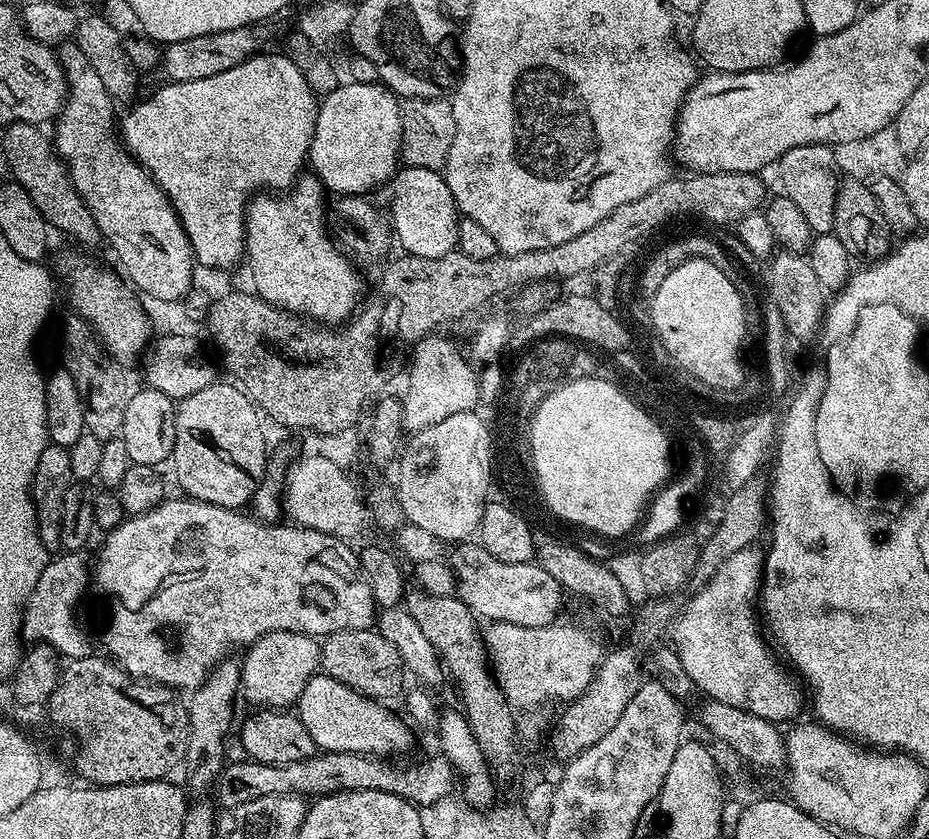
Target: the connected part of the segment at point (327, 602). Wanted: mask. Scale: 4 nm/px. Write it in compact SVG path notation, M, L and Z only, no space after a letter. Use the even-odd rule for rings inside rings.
M166 498L154 510L146 514L128 516L121 521L103 537L104 545L101 546L96 560L94 556L94 567L90 572L91 591L93 593L96 591L100 595L100 600L104 603L109 618L112 619L104 632L103 651L137 680L165 684L173 690L181 690L180 688L194 690L212 673L213 668L231 653L228 652L231 648L247 649L255 640L271 632L297 632L303 636L323 638L338 630L366 630L375 625L378 609L374 602L374 594L370 590L370 582L366 582L366 574L360 568L359 555L354 548L352 552L351 543L339 540L330 534L322 534L318 530L301 528L299 524L265 522L235 508L223 508L214 506L210 502L198 502L187 498L179 499Z

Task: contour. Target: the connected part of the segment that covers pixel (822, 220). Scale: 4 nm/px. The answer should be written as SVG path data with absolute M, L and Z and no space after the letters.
M827 144L794 146L794 150L786 150L786 154L780 156L774 171L780 175L783 195L788 196L794 206L798 206L812 233L831 233L834 226L834 202L838 198L838 186L842 179L842 173L836 168L833 149Z

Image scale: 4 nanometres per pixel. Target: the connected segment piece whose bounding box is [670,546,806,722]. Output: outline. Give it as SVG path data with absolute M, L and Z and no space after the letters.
M753 546L730 554L718 568L718 574L691 593L692 601L681 612L679 609L670 629L670 644L676 649L682 670L686 670L697 689L705 692L707 699L738 706L773 722L795 721L800 707L805 707L806 696L800 693L801 681L770 647L758 619L764 571L764 552L758 549Z

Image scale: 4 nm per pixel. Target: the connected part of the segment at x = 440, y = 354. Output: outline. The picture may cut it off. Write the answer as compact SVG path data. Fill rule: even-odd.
M433 334L424 340L419 340L416 347L410 353L410 368L412 364L412 385L408 388L408 397L403 397L404 405L404 431L411 434L426 430L426 426L434 426L434 422L443 422L450 418L450 414L462 414L471 412L480 400L479 382L477 375L472 369L469 357L452 340L440 336L444 334Z

